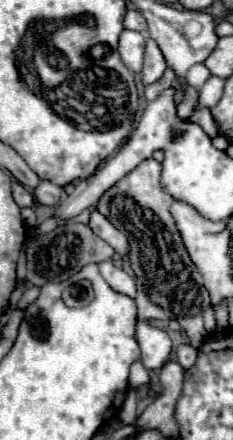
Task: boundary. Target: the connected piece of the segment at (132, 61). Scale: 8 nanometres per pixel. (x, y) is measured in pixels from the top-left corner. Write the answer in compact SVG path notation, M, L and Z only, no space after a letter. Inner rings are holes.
M125 29L119 37L119 55L129 71L133 71L133 73L141 71L143 51L145 51L145 37L139 31Z

